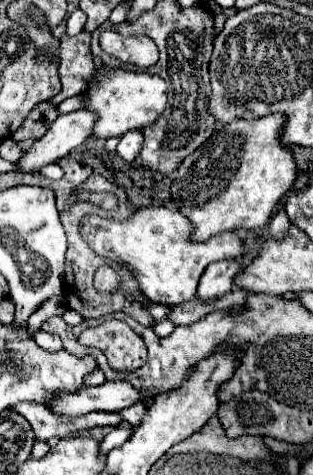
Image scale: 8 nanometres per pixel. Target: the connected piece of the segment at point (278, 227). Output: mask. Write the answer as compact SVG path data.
M280 211L280 213L278 213L278 215L274 215L274 217L272 217L272 221L270 221L270 235L272 235L274 239L284 239L284 235L286 235L288 227L290 227L288 215L286 215L284 211Z

